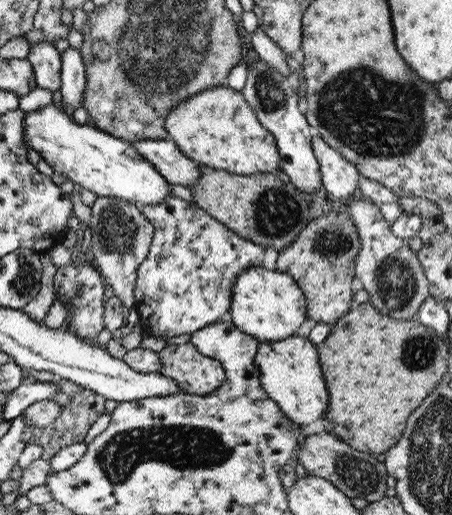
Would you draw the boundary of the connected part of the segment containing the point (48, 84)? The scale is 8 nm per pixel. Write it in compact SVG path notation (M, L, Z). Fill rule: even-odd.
M50 42L30 45L25 59L31 64L36 87L51 92L59 89L60 57Z

